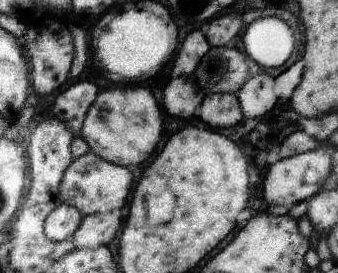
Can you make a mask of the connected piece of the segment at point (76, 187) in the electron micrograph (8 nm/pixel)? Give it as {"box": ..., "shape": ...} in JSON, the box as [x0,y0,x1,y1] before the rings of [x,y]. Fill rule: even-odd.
{"box":[61,151,133,215],"shape":[[[87,151],[87,155],[79,157],[63,177],[61,203],[77,207],[83,215],[109,215],[113,211],[125,209],[131,195],[131,187],[133,187],[133,173],[127,167],[119,167]]]}

